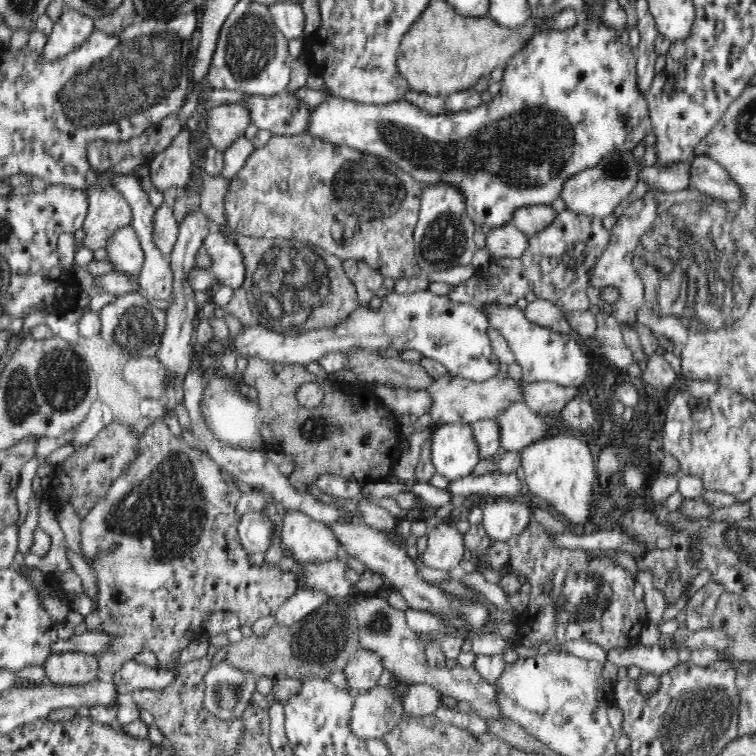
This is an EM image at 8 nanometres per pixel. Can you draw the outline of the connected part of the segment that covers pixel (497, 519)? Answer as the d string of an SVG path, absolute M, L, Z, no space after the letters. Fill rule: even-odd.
M498 498L484 506L481 525L492 540L506 542L531 522L531 509L521 498Z

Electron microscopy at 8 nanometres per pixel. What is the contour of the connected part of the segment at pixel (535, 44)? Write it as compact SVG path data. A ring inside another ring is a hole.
M589 22L588 26L574 26L563 32L548 31L533 35L524 50L518 52L504 64L504 74L501 81L501 88L498 94L493 96L490 102L481 102L472 110L461 110L455 113L444 112L434 116L425 113L416 105L400 100L390 104L364 104L354 103L351 100L332 97L326 99L322 104L312 108L307 120L306 133L315 138L322 139L327 143L344 145L355 148L363 153L387 158L390 162L397 164L404 172L417 178L422 183L422 188L427 184L438 181L456 182L460 185L461 191L465 193L466 211L474 224L482 225L484 231L500 228L512 222L512 213L523 206L550 205L553 200L559 197L559 191L563 187L563 181L574 173L594 168L603 158L618 150L633 149L640 141L652 131L651 118L645 95L637 87L637 56L629 43L624 44L616 30L608 26L598 25ZM627 116L628 120L623 121L622 117Z

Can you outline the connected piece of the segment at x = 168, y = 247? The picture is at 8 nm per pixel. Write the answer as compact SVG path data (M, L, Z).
M167 204L160 205L154 213L154 245L164 255L170 256L177 242L179 234L179 225L174 217L173 208Z

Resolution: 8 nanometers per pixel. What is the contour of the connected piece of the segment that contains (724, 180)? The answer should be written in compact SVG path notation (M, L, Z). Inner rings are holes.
M706 154L692 156L690 188L720 200L744 202L739 186L726 169Z

